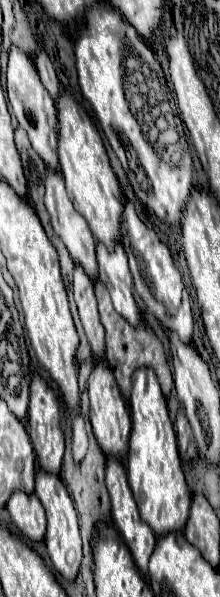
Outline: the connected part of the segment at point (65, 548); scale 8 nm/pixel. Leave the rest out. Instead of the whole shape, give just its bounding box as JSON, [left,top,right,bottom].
[36,464,82,580]

